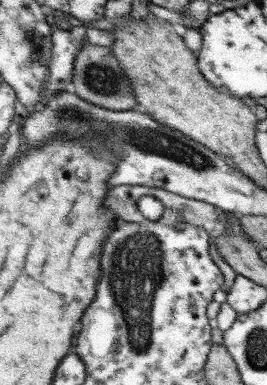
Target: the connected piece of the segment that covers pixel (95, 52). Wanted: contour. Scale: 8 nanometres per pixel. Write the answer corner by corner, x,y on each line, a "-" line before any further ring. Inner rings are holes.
85,44
78,52
75,66
73,91
91,104
99,105
113,111
131,111
139,109
138,97
134,95
134,89
130,78
125,74
124,68
110,46
98,46

